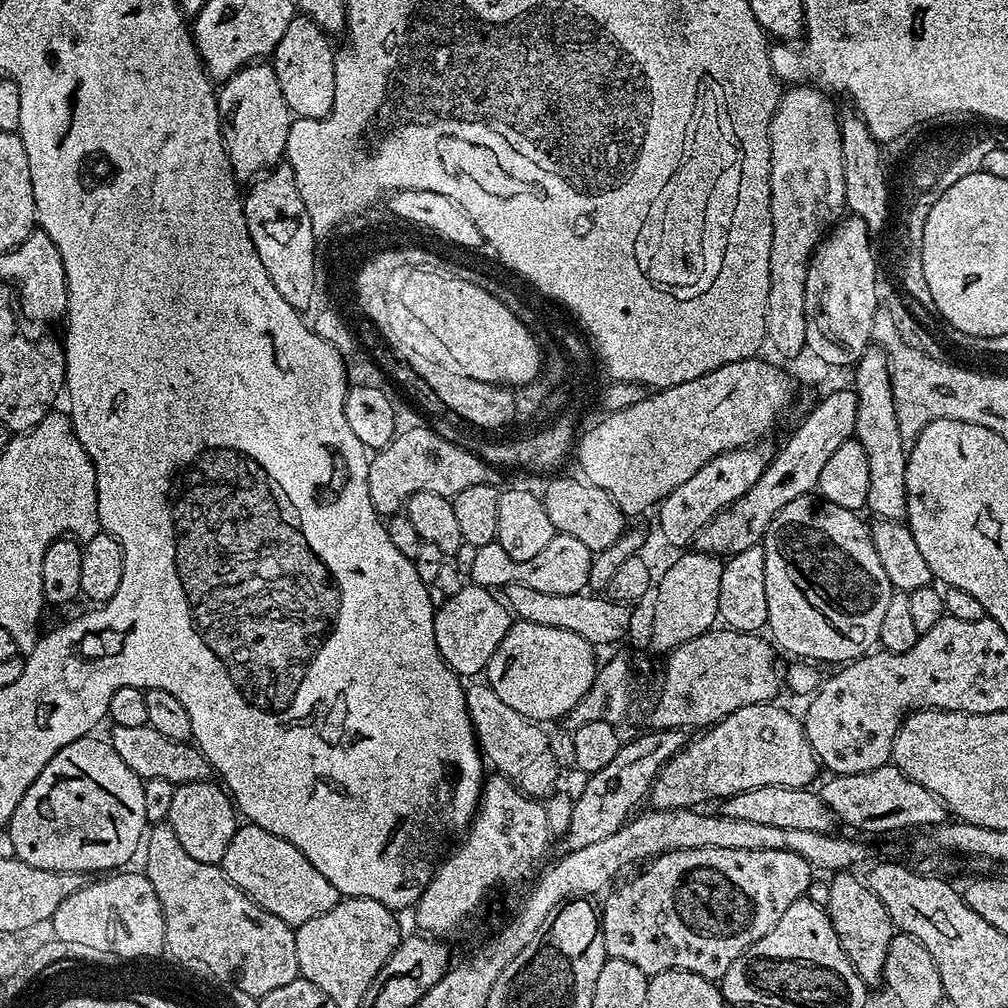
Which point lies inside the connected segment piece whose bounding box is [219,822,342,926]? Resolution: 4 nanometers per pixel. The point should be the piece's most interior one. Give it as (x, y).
(276, 875)

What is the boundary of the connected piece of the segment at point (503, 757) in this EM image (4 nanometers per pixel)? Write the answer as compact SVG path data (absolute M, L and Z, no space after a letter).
M487 683L471 684L465 689L464 697L472 728L475 730L477 743L480 745L485 761L491 767L494 766L495 773L506 777L517 789L531 798L545 799L548 792L543 788L549 785L549 788L555 787L560 778L558 760L552 742L543 729L545 727L526 719L510 706L506 706L506 702L498 698L498 694L495 694Z

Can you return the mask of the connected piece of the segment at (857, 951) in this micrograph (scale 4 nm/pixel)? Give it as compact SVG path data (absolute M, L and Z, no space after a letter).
M852 870L837 872L828 880L830 902L826 911L834 926L834 934L838 934L838 942L850 958L854 970L863 978L865 984L875 986L884 979L886 956L894 935L894 925L878 894L870 891L867 883L861 877L859 880L856 874Z

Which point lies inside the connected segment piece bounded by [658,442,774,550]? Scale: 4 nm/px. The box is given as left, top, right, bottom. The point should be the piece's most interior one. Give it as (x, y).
(684, 513)

